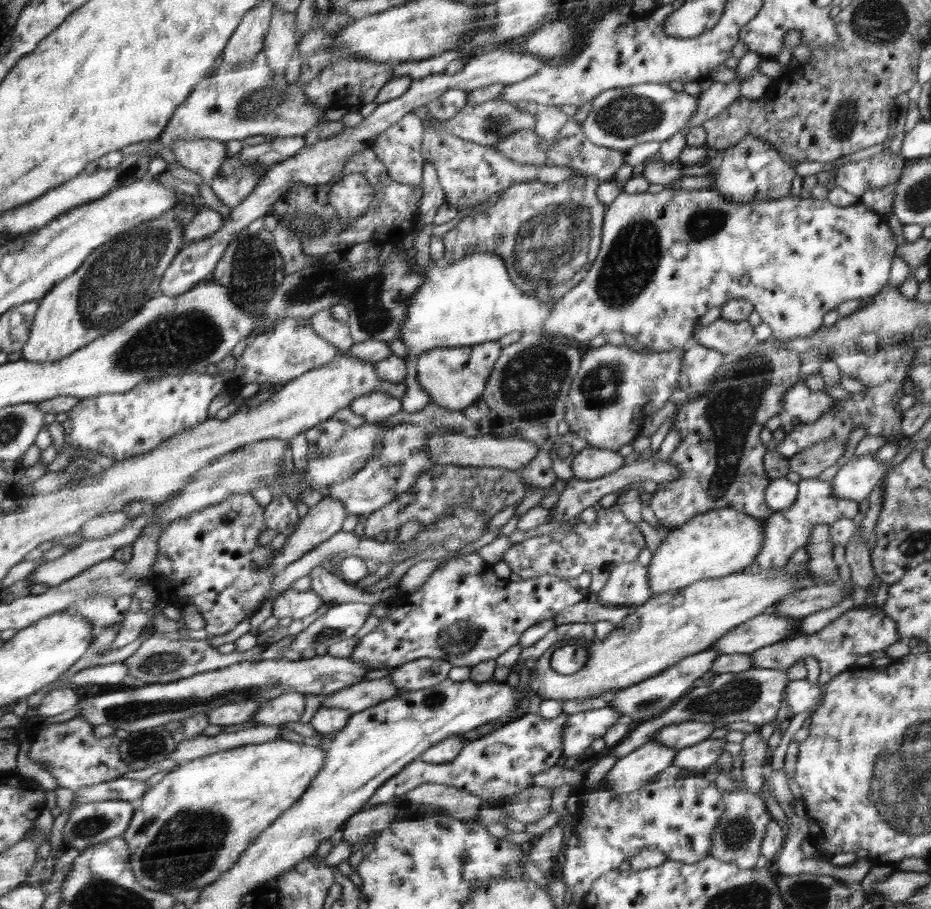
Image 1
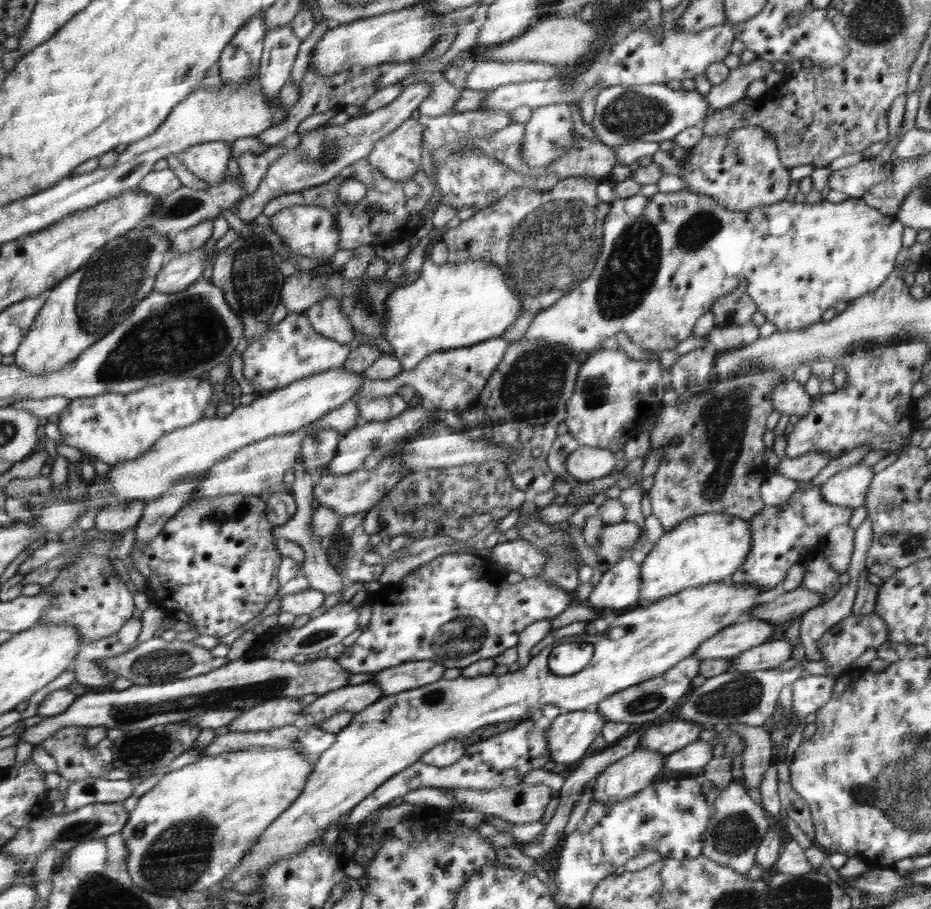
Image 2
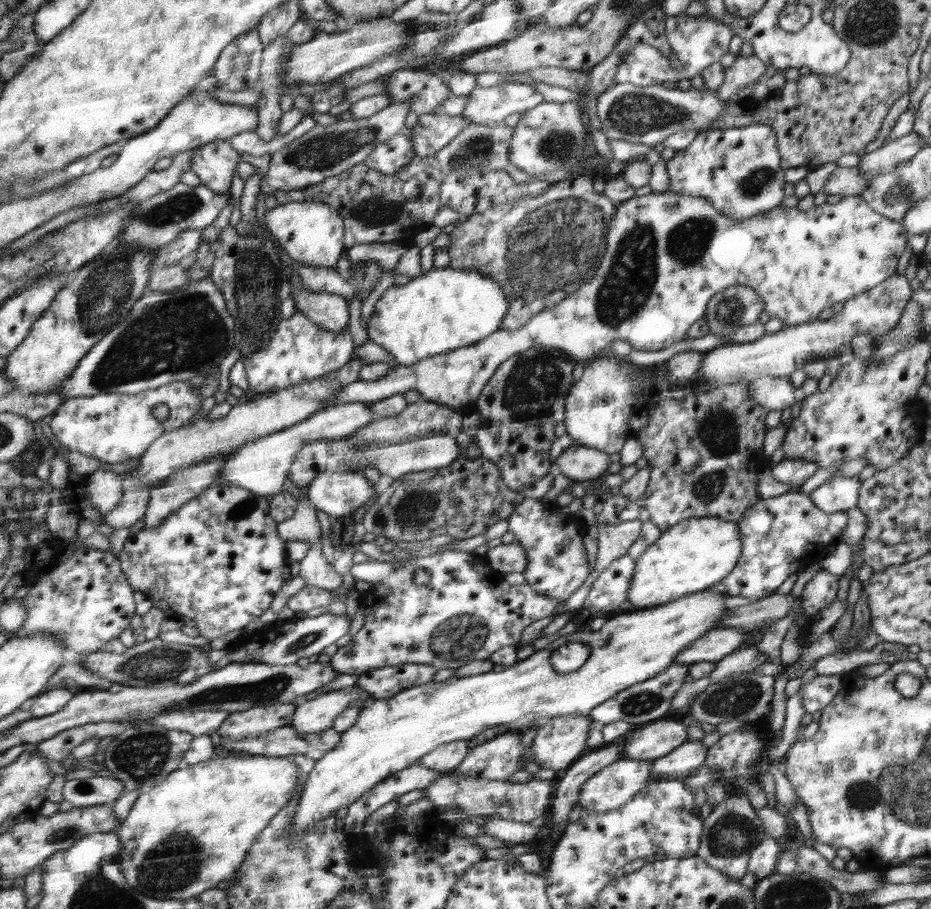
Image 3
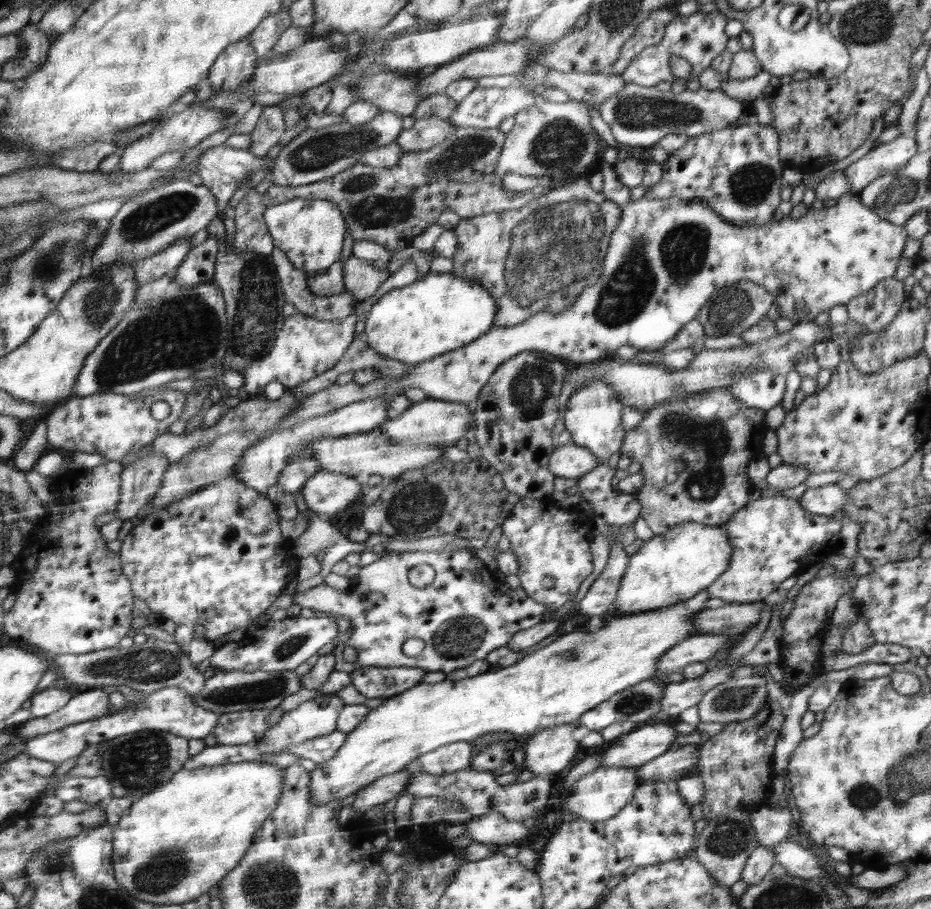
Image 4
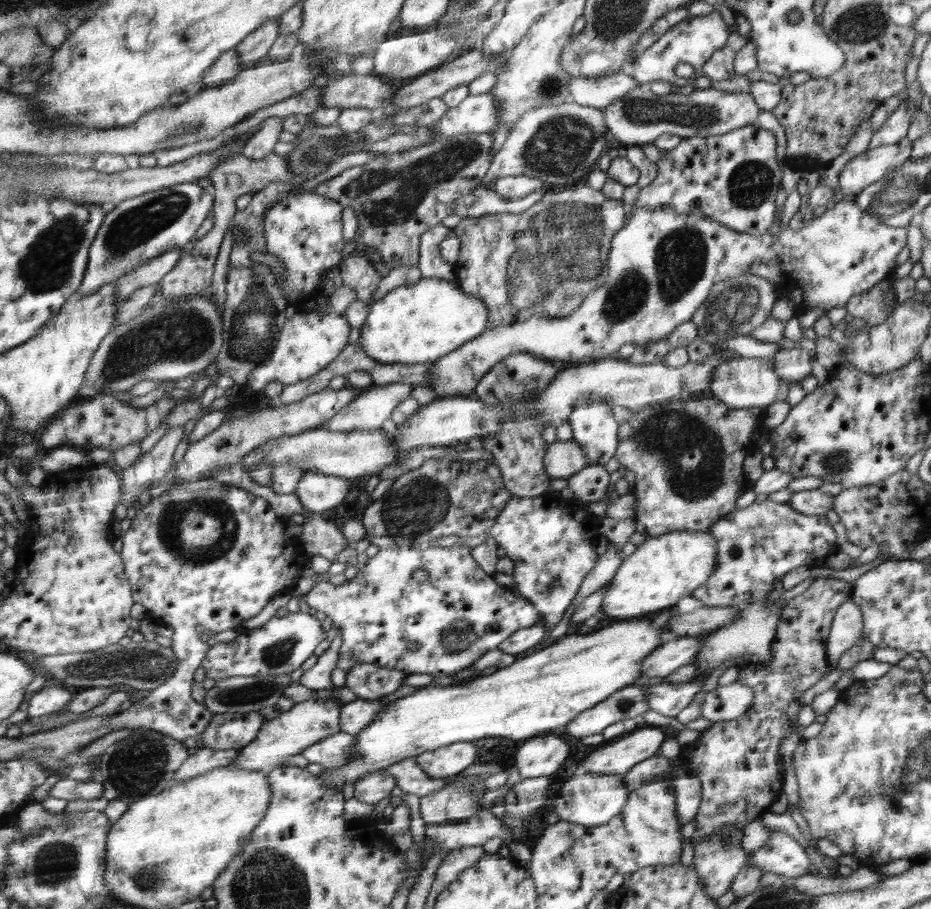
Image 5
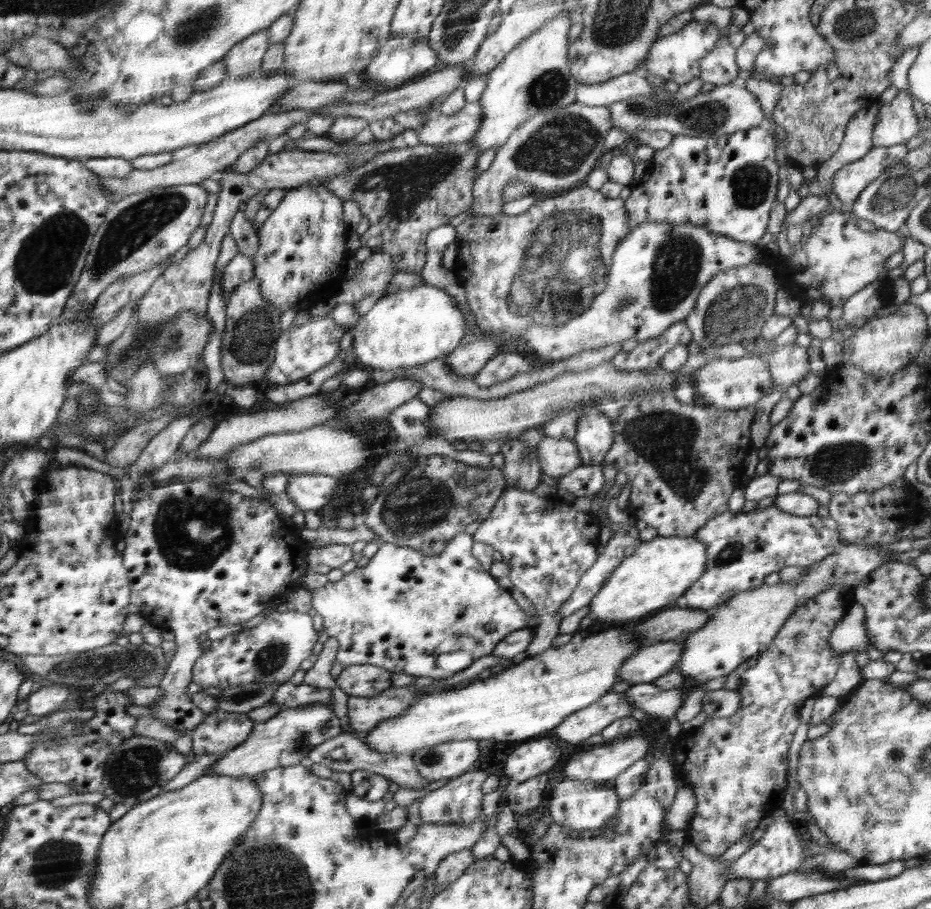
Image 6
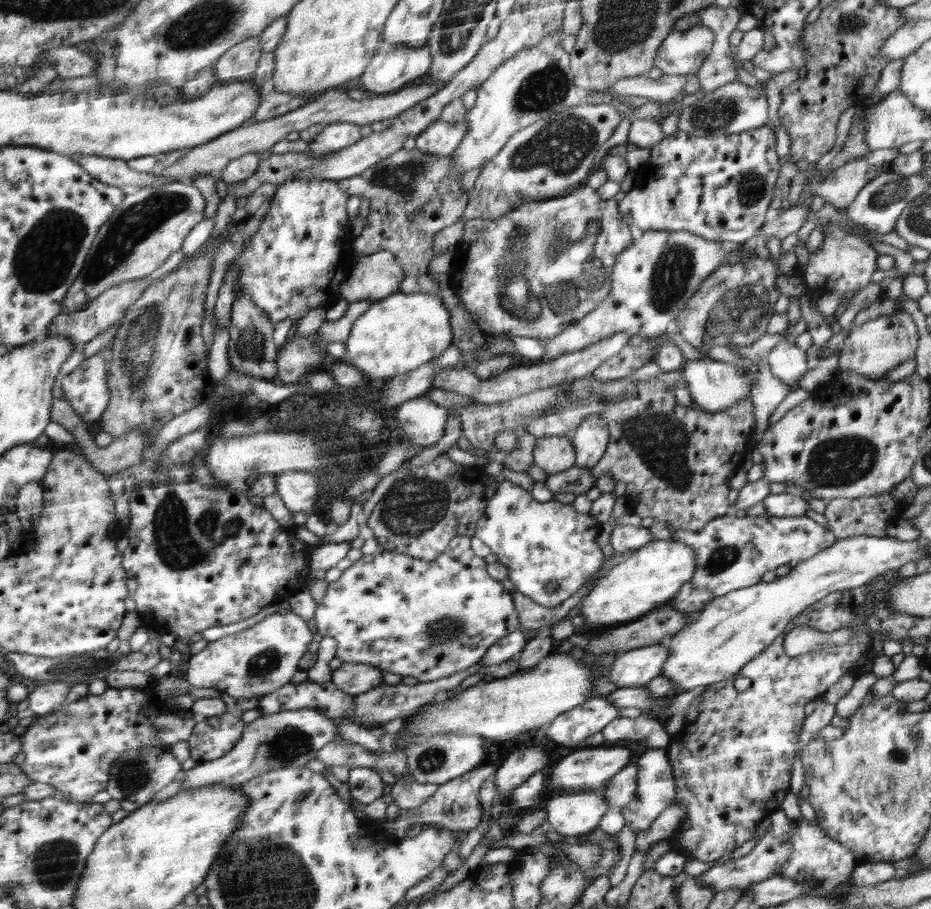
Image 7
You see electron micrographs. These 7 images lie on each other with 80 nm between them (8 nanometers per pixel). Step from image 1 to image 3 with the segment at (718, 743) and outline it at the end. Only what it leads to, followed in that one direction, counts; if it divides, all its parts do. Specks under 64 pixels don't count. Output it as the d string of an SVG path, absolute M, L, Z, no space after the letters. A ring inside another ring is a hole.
M686 741L666 756L655 758L650 769L652 780L668 779L670 776L690 777L703 765L708 749L701 741Z

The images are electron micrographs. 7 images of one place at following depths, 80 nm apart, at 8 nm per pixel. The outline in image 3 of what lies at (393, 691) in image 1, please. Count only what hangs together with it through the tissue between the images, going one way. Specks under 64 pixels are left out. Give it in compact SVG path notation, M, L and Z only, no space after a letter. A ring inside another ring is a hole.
M357 685L337 691L328 691L317 695L312 700L302 701L294 711L289 726L301 734L312 734L328 730L334 719L346 708L360 708L361 710L374 701Z

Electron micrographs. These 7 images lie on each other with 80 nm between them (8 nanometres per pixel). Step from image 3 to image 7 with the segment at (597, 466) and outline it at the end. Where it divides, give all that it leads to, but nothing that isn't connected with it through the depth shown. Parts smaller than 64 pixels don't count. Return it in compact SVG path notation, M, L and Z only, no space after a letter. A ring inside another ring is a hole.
M550 436L536 439L533 460L536 467L549 475L564 472L575 466L577 456L570 437Z

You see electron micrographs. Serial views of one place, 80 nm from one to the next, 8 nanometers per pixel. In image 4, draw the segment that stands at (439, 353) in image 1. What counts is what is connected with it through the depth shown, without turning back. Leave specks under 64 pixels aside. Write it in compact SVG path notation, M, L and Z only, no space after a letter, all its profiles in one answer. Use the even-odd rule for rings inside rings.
M846 194L837 199L832 207L815 209L811 207L804 216L794 220L790 214L780 222L774 218L764 225L732 225L718 216L702 199L680 200L679 198L646 198L645 196L622 206L622 214L616 231L611 234L603 260L601 277L592 285L587 286L579 299L560 314L548 311L530 316L524 323L513 327L494 327L485 332L480 338L456 351L446 352L434 359L418 363L409 372L398 378L378 378L367 385L351 381L344 385L334 384L326 390L316 392L301 400L301 403L290 411L290 416L282 420L276 428L260 434L250 432L230 432L226 436L218 436L212 444L198 448L190 456L186 456L178 464L170 464L164 473L160 489L151 500L153 511L166 508L184 496L198 492L200 488L214 482L232 477L233 468L248 448L260 440L294 426L314 419L327 416L331 412L346 406L380 395L400 394L407 388L421 388L430 399L454 401L473 405L481 388L493 376L494 371L505 360L512 359L524 351L542 351L560 358L571 359L578 364L591 364L608 358L608 354L616 352L620 346L630 344L639 350L658 350L678 331L694 318L699 310L714 294L715 290L724 285L739 280L749 280L766 288L773 296L773 305L778 307L781 316L795 323L814 321L818 313L829 311L837 304L846 305L855 296L861 295L874 288L878 282L888 277L894 277L901 252L907 241L907 232L903 226L883 220L874 209L861 203L858 194Z

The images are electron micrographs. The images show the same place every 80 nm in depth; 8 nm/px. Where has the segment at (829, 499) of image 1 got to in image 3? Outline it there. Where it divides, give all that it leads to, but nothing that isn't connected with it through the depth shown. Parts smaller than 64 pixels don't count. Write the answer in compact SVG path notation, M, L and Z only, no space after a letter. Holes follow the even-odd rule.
M799 491L760 500L758 504L751 506L737 522L742 554L740 554L737 567L726 575L720 584L716 584L716 588L727 596L742 596L752 602L773 595L790 574L798 574L803 568L812 564L821 564L826 559L828 549L836 543L836 537L843 532L848 519L845 510L828 513L816 508L810 494Z

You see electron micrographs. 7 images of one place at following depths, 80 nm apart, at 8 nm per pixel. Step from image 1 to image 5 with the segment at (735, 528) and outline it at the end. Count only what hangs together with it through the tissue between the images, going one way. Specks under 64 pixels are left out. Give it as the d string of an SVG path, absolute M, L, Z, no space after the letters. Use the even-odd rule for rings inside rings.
M681 530L657 537L648 536L632 556L625 557L617 574L609 582L601 612L610 618L636 618L650 612L656 613L656 610L672 606L684 598L684 586L686 596L692 596L714 570L718 570L717 540L709 531Z

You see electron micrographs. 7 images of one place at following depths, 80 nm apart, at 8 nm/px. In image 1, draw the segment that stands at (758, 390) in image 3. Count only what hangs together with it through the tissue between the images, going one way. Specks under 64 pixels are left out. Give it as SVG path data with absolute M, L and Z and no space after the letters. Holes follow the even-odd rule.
M798 381L782 395L783 410L802 423L812 424L822 413L837 411L838 400L830 397L824 390L812 391L804 381Z

